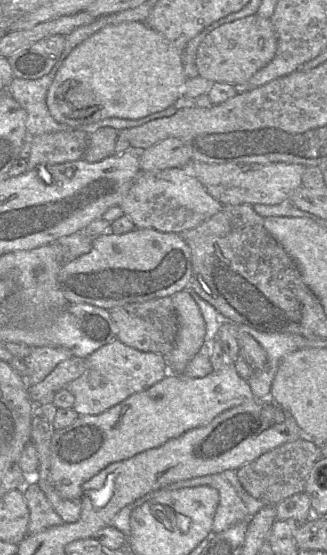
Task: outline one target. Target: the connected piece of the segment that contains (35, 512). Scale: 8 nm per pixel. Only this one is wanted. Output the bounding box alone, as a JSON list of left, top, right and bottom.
[23,480,63,534]

